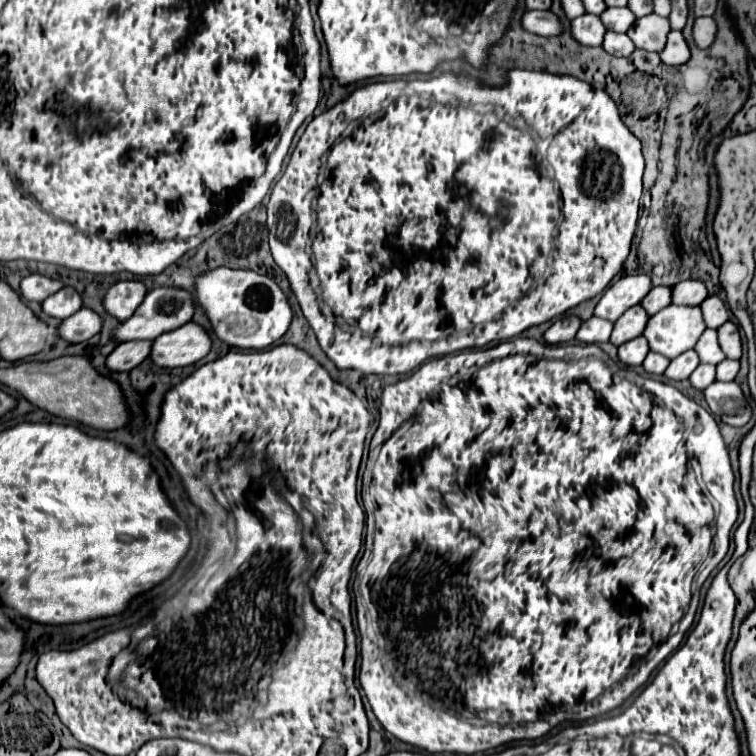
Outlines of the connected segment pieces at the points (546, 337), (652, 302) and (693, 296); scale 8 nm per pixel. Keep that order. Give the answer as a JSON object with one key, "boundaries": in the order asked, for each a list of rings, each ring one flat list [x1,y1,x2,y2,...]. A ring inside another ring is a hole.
{"boundaries":[[[573,315,563,317,563,319,555,321,555,323,543,333,543,341,545,341,547,345,569,343,569,341,573,341,573,337,575,337,579,325,581,325,581,321,579,321,577,317,573,317]],[[653,287,639,303,647,313,657,313,669,305,669,287]],[[679,281,671,287,673,305,699,305,707,297,707,289,701,281]]]}

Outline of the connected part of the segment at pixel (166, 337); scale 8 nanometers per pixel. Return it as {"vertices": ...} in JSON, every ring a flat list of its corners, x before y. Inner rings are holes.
{"vertices":[[195,323,181,325,153,339,149,359,159,367,185,367,203,359,211,349,211,337]]}

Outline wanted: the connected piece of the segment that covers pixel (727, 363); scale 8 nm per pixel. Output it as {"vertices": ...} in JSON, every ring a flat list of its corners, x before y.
{"vertices":[[725,359,717,365,717,379,719,381,733,381,735,375,739,371,739,361,731,361,731,359]]}

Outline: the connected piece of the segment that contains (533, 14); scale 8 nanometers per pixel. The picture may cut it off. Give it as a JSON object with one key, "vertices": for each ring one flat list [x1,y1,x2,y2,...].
{"vertices":[[525,11,521,15,521,25,525,31,535,35,559,35,559,19,549,11]]}

